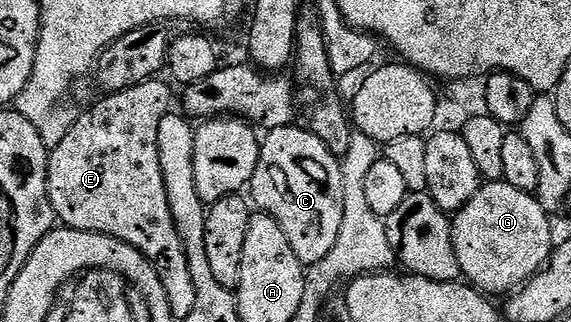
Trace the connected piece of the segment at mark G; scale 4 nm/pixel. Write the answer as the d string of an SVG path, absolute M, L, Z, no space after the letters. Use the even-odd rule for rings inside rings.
M503 181L485 182L466 206L455 212L452 219L452 240L461 276L477 291L489 297L507 296L523 287L552 257L554 242L552 243L552 223L548 219L551 219L549 212L545 211L535 194L514 189L514 185Z

